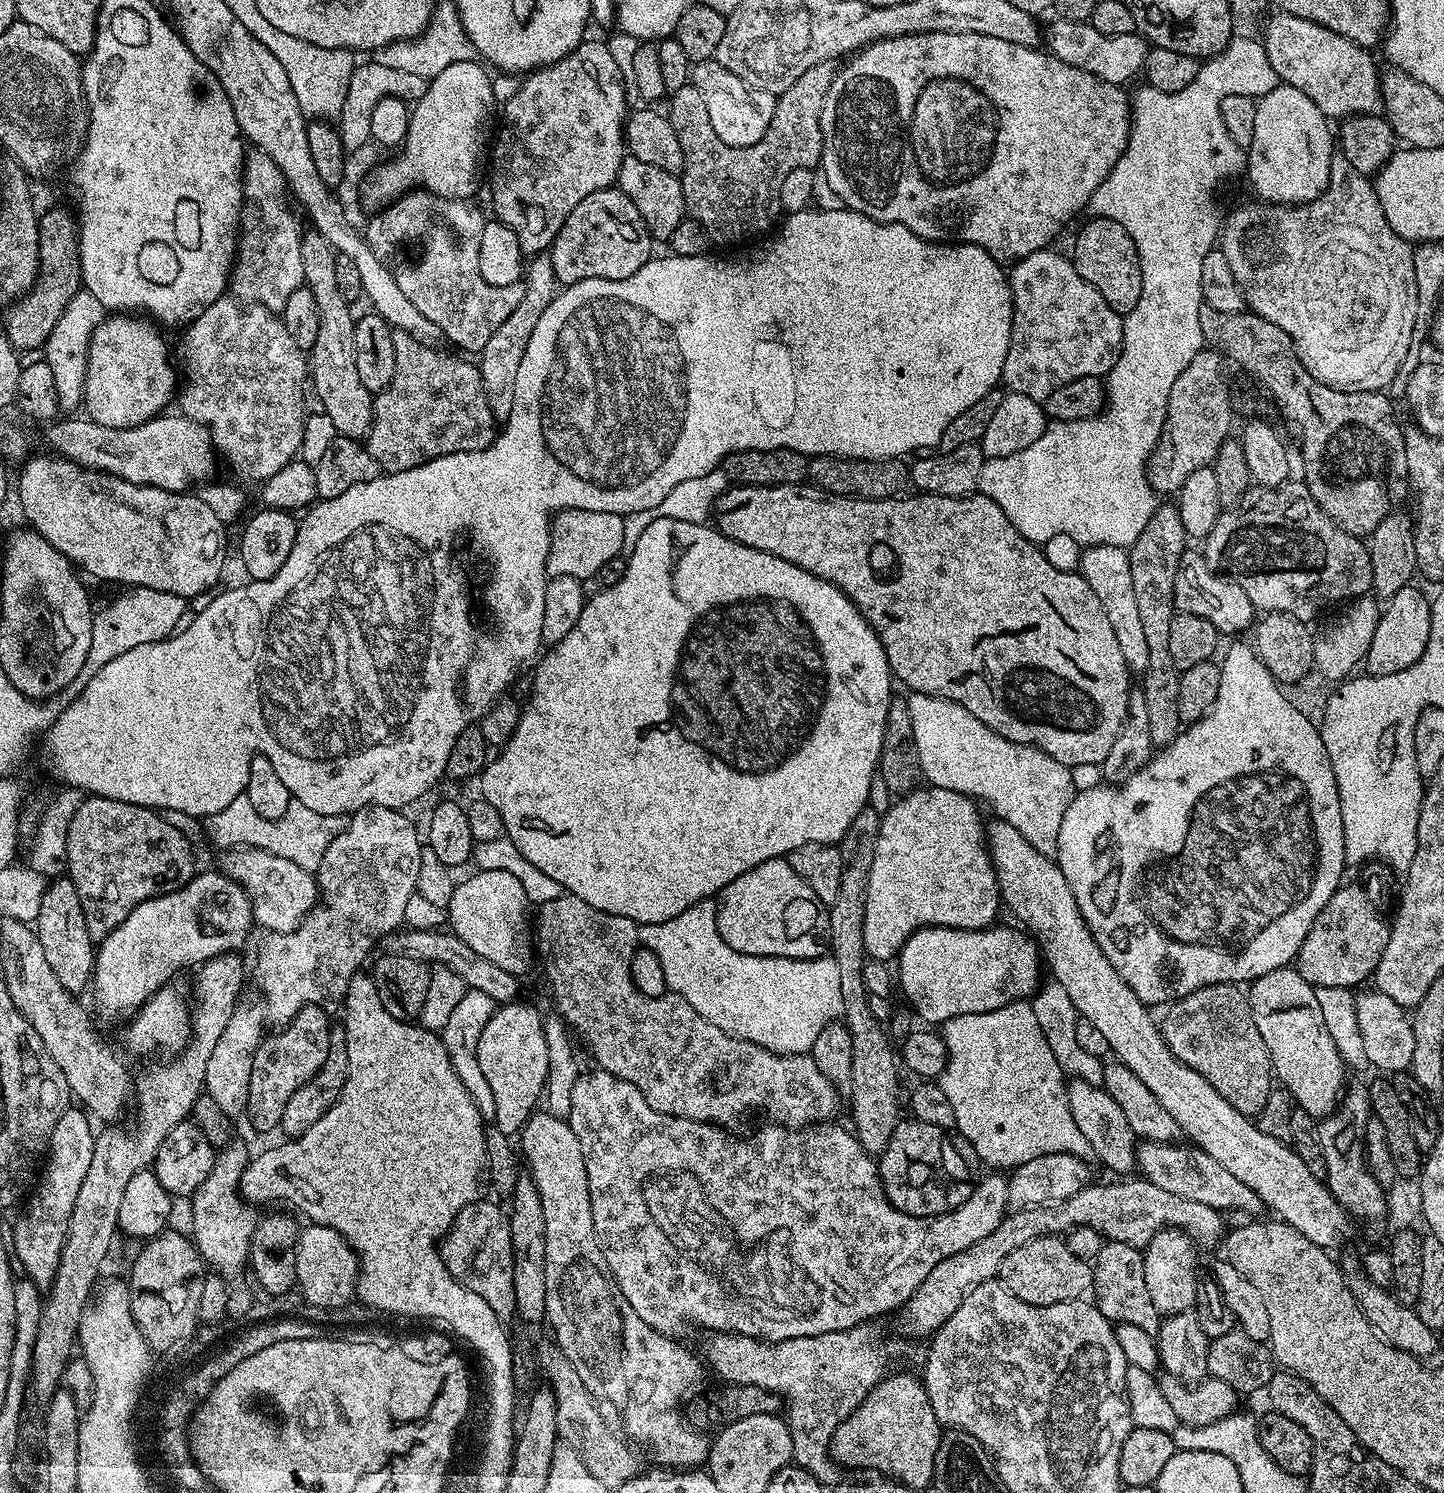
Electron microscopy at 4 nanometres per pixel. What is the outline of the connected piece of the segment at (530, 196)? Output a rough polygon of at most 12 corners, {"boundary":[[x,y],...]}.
{"boundary":[[588,38],[519,81],[492,208],[525,257],[617,183],[626,77]]}

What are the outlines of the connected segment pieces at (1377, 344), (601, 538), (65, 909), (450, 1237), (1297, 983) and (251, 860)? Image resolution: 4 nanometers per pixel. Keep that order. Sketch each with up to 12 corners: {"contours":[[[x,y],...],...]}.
{"contours":[[[1333,155],[1308,204],[1222,224],[1245,305],[1299,367],[1387,389],[1419,312],[1413,245]],[[553,515],[549,577],[592,580],[623,550],[624,517]],[[58,875],[34,931],[50,970],[73,994],[87,989],[94,941],[78,890]],[[466,1206],[440,1257],[501,1318],[516,1316],[508,1213]],[[1285,966],[1251,981],[1254,1026],[1299,1111],[1329,1116],[1346,1065],[1316,989]],[[230,848],[219,871],[255,925],[293,932],[319,899],[315,875],[261,848]]]}

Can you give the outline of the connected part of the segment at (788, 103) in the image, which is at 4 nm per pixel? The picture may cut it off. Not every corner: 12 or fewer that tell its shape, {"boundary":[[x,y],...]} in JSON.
{"boundary":[[837,71],[779,93],[766,134],[731,148],[692,83],[666,115],[685,210],[713,245],[766,231],[790,170],[815,169]]}

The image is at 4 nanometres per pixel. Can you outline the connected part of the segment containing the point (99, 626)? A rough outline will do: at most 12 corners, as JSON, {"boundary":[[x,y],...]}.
{"boundary":[[130,588],[93,613],[73,684],[135,646],[165,640],[185,597]]}

